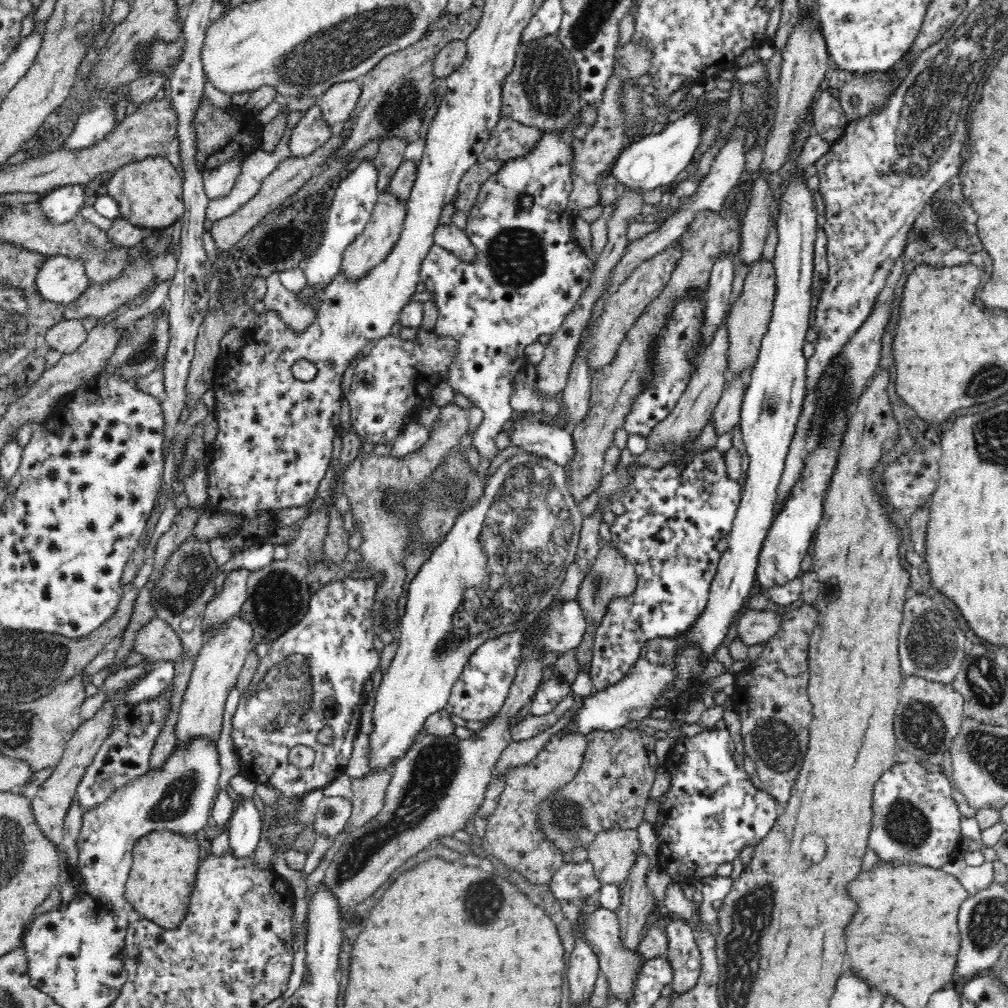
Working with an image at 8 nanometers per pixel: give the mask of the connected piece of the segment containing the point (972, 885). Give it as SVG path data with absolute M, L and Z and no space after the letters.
M959 858L944 864L940 869L956 877L962 887L968 891L968 894L972 895L994 882L993 864L991 861L985 860L984 863L974 867L970 866L963 858Z

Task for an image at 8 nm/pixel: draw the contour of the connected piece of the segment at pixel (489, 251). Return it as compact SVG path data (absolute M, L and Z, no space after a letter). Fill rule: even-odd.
M576 117L561 135L544 133L530 154L505 159L500 170L484 182L463 230L477 248L477 257L472 262L464 262L442 246L433 244L422 260L418 274L418 282L424 285L426 291L433 293L432 301L439 313L436 328L440 335L455 336L459 342L459 361L452 365L446 379L453 390L466 396L473 406L484 412L482 424L470 438L479 456L488 460L496 458L499 451L496 436L511 420L513 408L509 403L510 395L514 392L514 377L522 372L528 362L525 348L542 334L551 336L558 332L567 318L579 308L580 301L592 286L596 258L592 258L592 253L580 246L572 236L575 214L569 202L572 192L570 170L573 167L570 138L580 121L581 117ZM521 195L533 197L533 205L529 209L519 204Z

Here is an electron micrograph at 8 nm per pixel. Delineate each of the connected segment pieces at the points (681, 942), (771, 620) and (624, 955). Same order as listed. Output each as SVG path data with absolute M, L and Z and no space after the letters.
M676 919L666 925L667 959L674 971L672 988L682 993L690 990L701 975L701 952L696 942L694 927L689 921Z
M747 610L736 622L737 638L748 646L766 642L776 636L783 624L783 615L772 610Z
M600 907L589 916L587 922L589 922L585 928L587 941L598 957L599 970L607 978L610 994L626 1004L631 1004L638 997L635 986L638 985L639 972L646 960L643 959L638 948L627 946L626 942L623 942L619 917L615 912Z

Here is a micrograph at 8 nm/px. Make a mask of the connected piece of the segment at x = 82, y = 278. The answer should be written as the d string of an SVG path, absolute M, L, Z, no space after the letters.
M63 254L46 257L38 271L36 285L48 301L68 305L77 300L90 286L83 258Z

